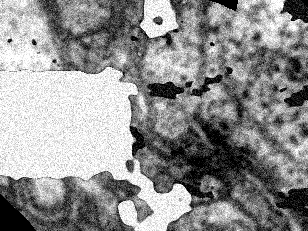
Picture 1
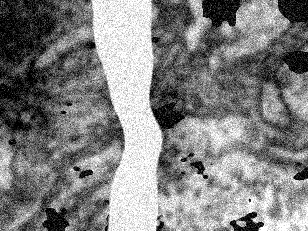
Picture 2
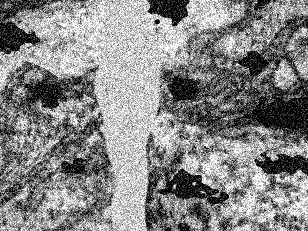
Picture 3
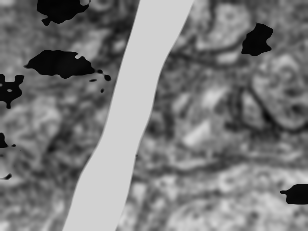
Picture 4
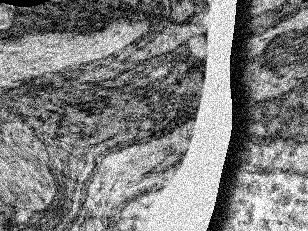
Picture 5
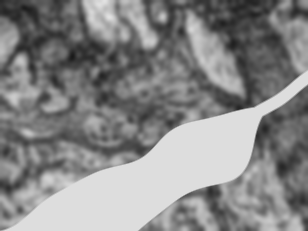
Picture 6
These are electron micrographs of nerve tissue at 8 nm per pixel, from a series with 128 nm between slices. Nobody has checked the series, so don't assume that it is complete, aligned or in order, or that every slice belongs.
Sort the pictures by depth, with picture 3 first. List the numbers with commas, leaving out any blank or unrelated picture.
3, 1, 5, 2, 4, 6

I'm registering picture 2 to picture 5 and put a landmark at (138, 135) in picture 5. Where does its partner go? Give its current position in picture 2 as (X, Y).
(99, 123)

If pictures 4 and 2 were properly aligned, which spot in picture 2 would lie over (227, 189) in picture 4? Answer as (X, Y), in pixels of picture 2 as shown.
(237, 152)

